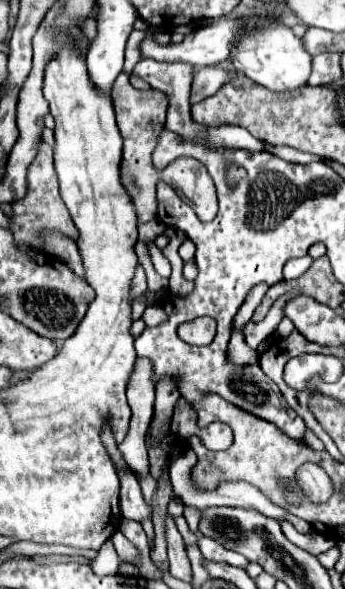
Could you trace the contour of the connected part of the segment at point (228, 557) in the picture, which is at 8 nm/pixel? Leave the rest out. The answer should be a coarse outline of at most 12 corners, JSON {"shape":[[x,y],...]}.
{"shape":[[200,537],[202,555],[236,567],[246,567],[248,559],[224,549],[218,541]]}

